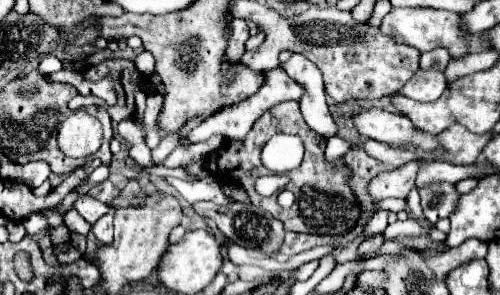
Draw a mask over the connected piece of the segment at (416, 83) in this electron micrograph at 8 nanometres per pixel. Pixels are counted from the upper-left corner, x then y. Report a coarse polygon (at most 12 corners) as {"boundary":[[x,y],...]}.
{"boundary":[[418,69],[400,89],[416,101],[436,101],[446,89],[446,73]]}

